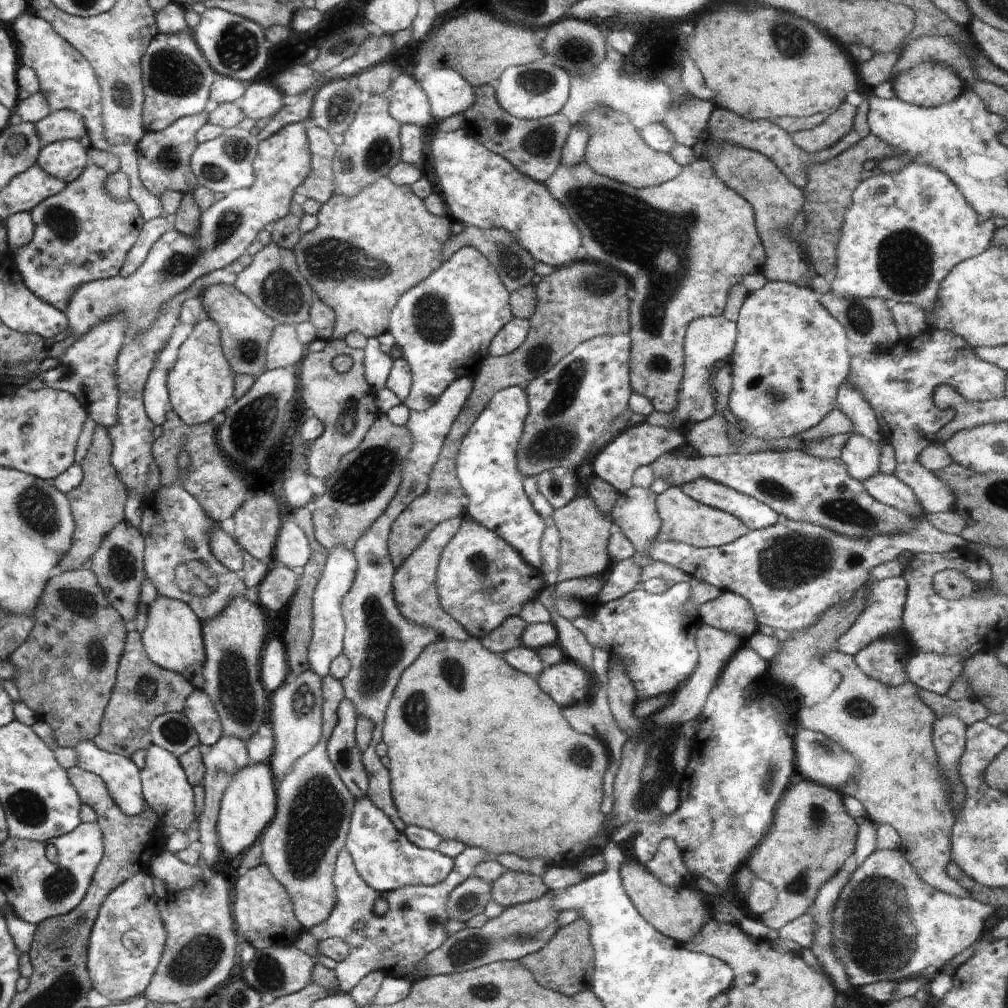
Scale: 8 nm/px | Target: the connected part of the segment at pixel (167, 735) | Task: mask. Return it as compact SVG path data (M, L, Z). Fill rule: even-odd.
M172 711L154 719L150 725L150 744L179 757L198 746L200 740L188 717L183 712Z

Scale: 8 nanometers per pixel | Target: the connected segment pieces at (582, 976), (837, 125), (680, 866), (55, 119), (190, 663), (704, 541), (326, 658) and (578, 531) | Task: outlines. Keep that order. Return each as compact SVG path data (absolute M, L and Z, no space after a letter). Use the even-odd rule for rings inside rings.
M580 917L560 927L546 946L526 955L519 962L532 972L534 980L544 988L564 994L564 996L582 992L588 988L589 980L594 972L594 950L590 944L590 924Z
M845 99L836 107L834 114L826 116L822 124L808 130L791 133L792 142L802 152L808 152L808 154L830 148L852 130L856 111L857 108Z
M662 840L654 858L644 865L664 886L680 884L682 878L688 874L680 850L672 840Z
M57 110L35 122L42 146L59 140L82 140L87 132L84 121L73 110Z
M160 596L148 608L148 624L141 632L143 646L148 658L160 668L177 672L189 680L196 689L204 688L202 669L204 668L203 623L184 601Z
M676 485L657 495L656 502L662 524L658 534L652 538L651 545L658 544L658 542L678 542L678 544L686 544L692 548L720 547L744 536L750 530L736 516L692 500Z
M336 546L328 552L326 566L322 571L320 580L314 590L312 604L312 640L308 648L308 664L320 678L329 675L329 666L332 660L343 653L343 638L345 622L340 610L342 598L350 592L352 582L356 576L357 560L355 554L346 550L344 546Z
M588 494L576 496L562 508L553 510L555 527L560 532L560 566L558 566L558 582L568 579L585 579L595 577L604 572L608 566L609 554L607 546L610 540L611 516L604 516L596 502Z

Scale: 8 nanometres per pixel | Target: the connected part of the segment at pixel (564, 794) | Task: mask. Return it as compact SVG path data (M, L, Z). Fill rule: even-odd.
M468 636L468 642L458 642L458 640L454 642L454 639L440 638L424 648L420 656L402 673L394 689L385 712L383 741L388 746L387 756L390 764L387 769L391 780L391 795L405 826L428 828L436 832L442 840L452 838L464 842L466 846L484 848L488 854L498 856L506 852L506 854L516 854L520 858L544 858L548 862L554 862L556 867L571 868L581 862L584 858L582 854L592 844L592 840L600 832L604 832L604 816L600 812L600 804L602 804L602 778L608 768L606 748L598 738L578 734L562 716L560 706L538 688L536 680L532 680L530 676L518 670L512 670L502 655L488 652L482 646L480 638Z

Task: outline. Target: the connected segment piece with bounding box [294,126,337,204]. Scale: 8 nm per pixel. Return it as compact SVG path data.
M316 126L308 128L306 136L309 142L311 169L294 194L324 204L334 195L332 162L337 146L324 128Z

